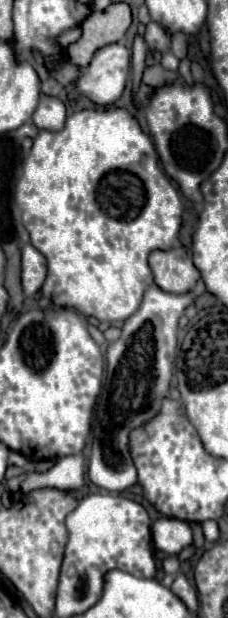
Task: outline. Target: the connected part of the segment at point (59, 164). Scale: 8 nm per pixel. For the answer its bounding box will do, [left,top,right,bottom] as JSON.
[19,108,183,322]

